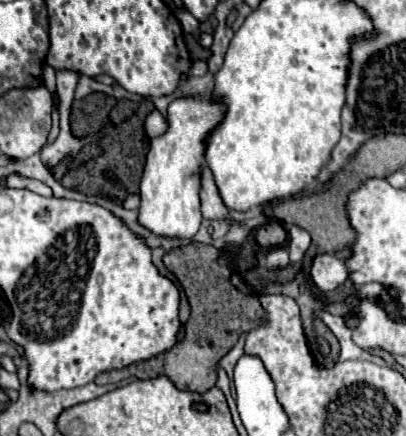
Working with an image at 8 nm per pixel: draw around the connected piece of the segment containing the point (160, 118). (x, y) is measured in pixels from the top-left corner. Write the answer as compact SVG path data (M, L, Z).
M149 112L147 120L145 120L145 132L149 138L155 138L155 136L161 136L167 128L167 122L165 122L165 116L161 112Z

